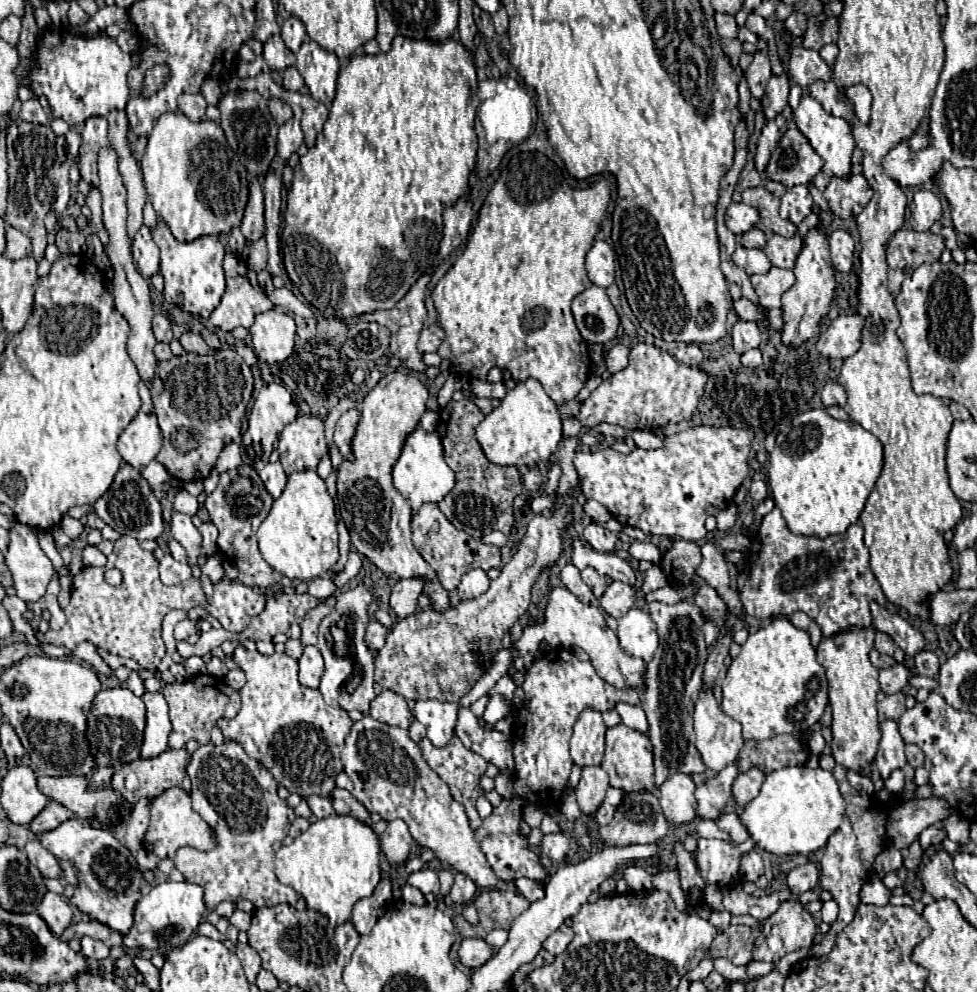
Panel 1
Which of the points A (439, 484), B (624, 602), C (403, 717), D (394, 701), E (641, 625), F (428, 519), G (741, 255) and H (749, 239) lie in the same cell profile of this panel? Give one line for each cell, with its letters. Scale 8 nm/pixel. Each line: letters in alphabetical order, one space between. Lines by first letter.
A
B
C D
E
F
G
H

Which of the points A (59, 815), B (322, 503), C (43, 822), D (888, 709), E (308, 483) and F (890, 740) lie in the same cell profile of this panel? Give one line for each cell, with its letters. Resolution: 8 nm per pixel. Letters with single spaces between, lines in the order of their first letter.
A C
B E
D
F

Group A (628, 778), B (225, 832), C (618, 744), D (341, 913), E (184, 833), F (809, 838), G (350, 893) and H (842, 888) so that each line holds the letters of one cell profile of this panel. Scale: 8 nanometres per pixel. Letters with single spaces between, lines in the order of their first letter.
A C
B
D G
E
F
H

